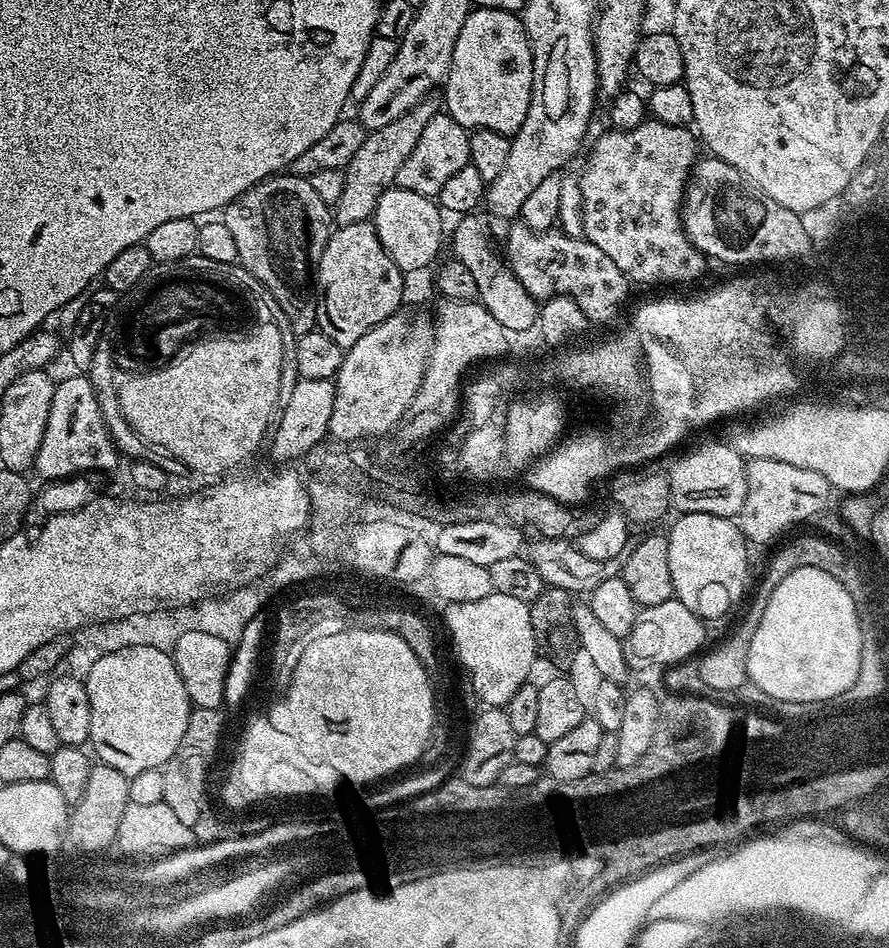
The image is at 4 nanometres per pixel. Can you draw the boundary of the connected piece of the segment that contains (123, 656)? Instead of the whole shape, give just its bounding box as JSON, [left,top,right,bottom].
[84,645,193,778]

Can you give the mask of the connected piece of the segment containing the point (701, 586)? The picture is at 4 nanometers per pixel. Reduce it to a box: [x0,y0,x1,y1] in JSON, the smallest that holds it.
[666,513,749,622]

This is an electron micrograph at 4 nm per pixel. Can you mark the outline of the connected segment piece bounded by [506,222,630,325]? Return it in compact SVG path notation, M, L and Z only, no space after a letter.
M520 222L512 226L508 232L506 261L532 297L543 302L552 296L569 296L578 302L582 314L586 314L593 325L608 324L619 314L628 296L630 281L606 254L602 254L602 250L598 250L598 246L579 235L563 236L557 230L537 234L526 230Z

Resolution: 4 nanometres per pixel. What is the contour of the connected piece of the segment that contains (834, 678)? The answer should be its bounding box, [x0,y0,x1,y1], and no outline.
[750,566,862,703]

